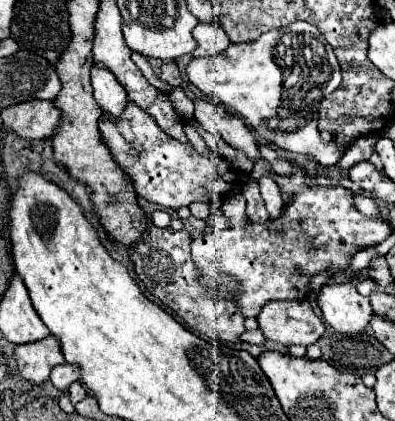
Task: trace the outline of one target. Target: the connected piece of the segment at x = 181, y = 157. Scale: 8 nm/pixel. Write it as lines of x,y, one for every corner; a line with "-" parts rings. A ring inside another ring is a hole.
128,103
120,123
116,125
110,123
106,115
102,115
100,131
106,145
112,149
116,163
126,171
126,175
132,177
136,193
152,203
170,209
180,209
194,201
216,203
220,193
226,193
234,185
236,169
218,171
214,157
202,157
194,151
192,145
184,145
168,137
158,127
158,123
134,103
-
224,185
228,185
228,189
224,189

